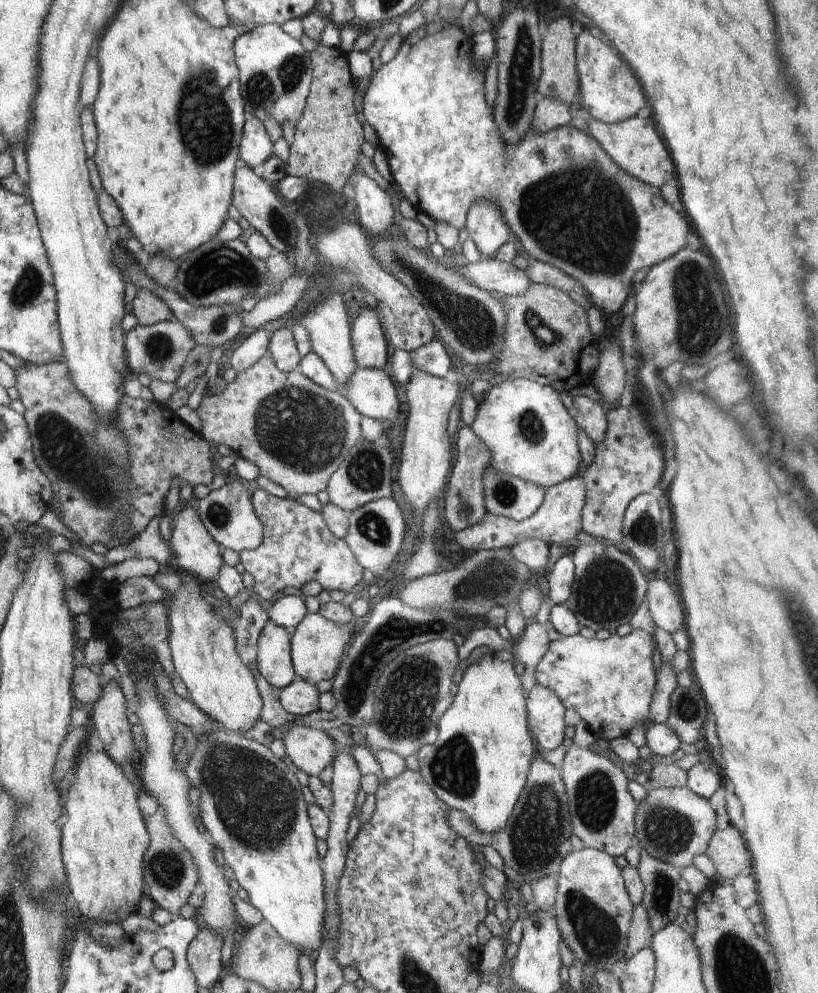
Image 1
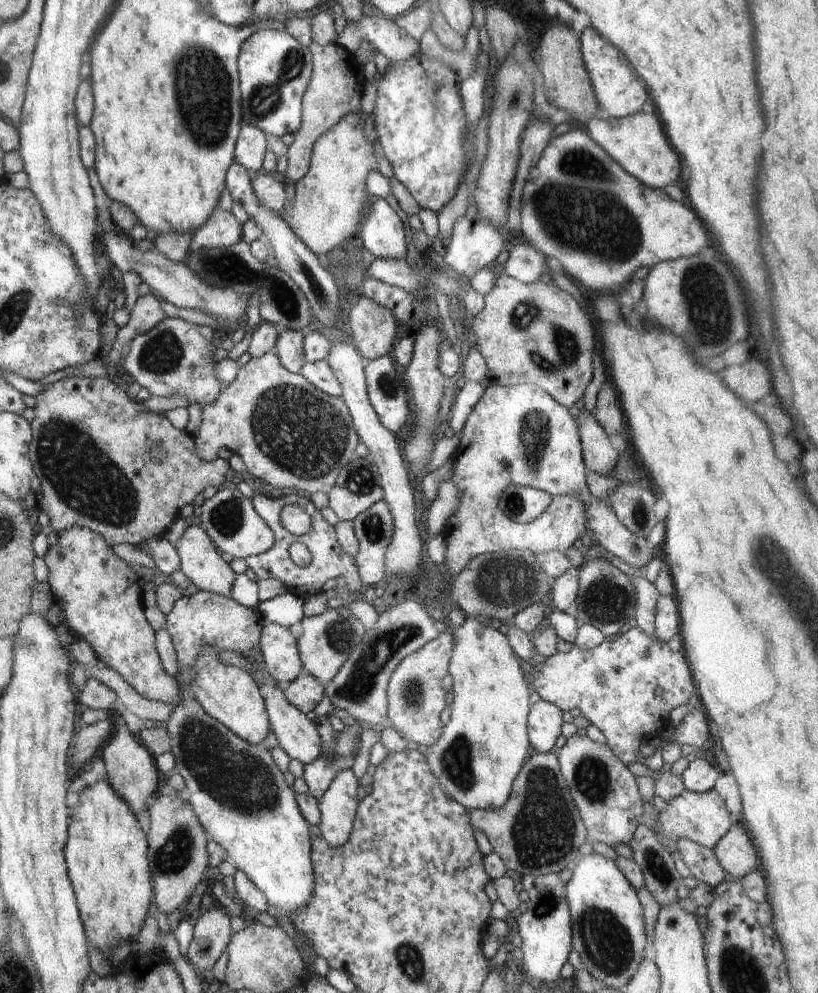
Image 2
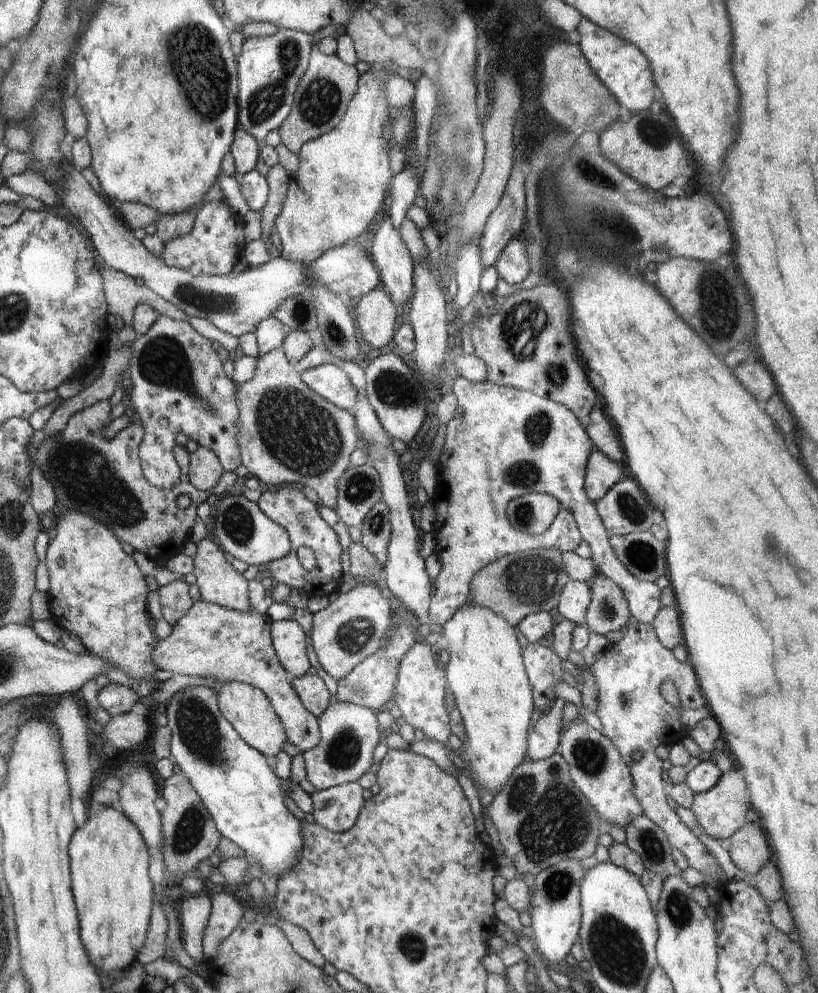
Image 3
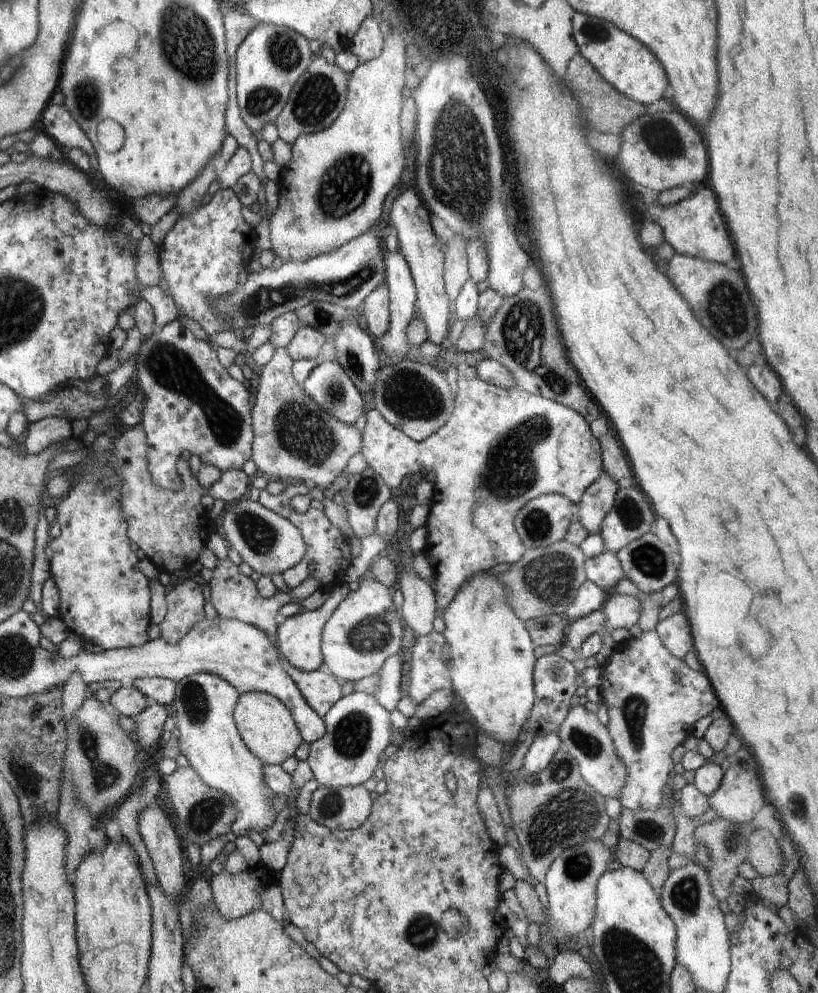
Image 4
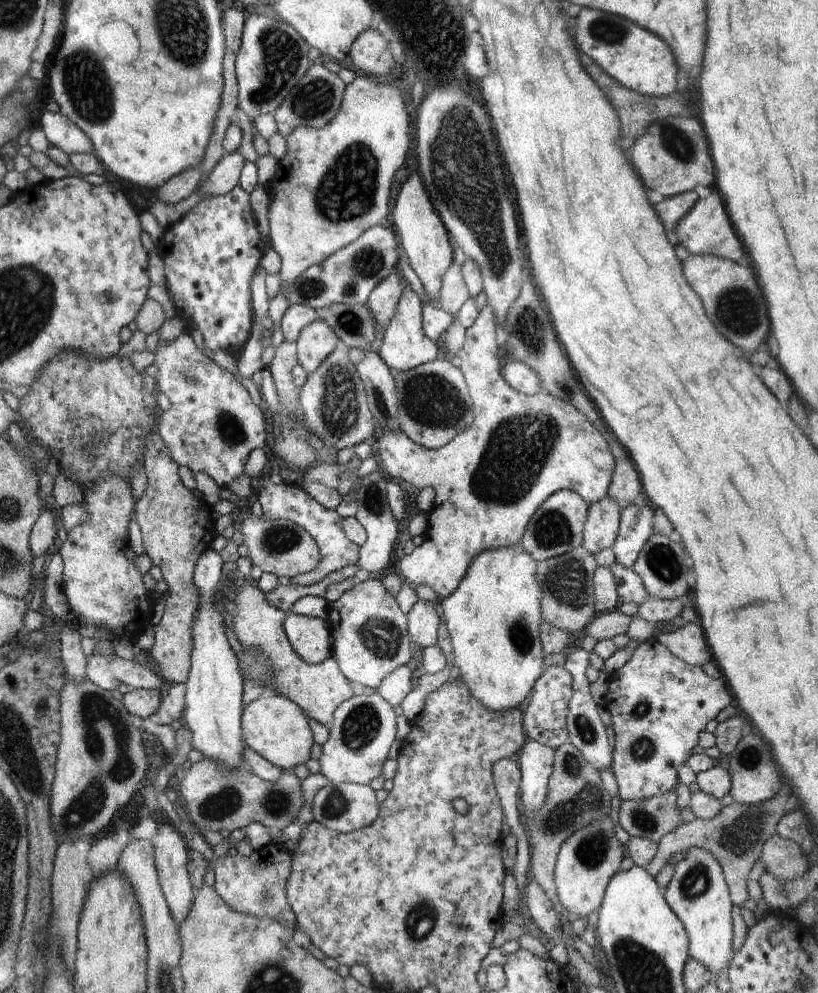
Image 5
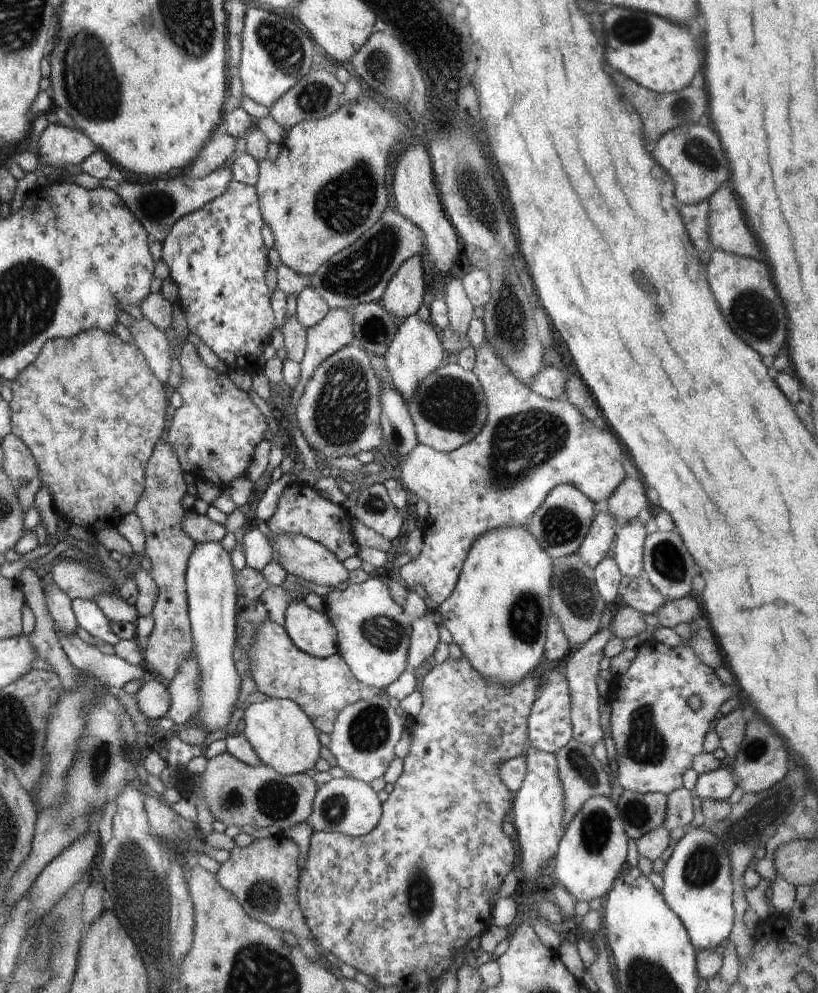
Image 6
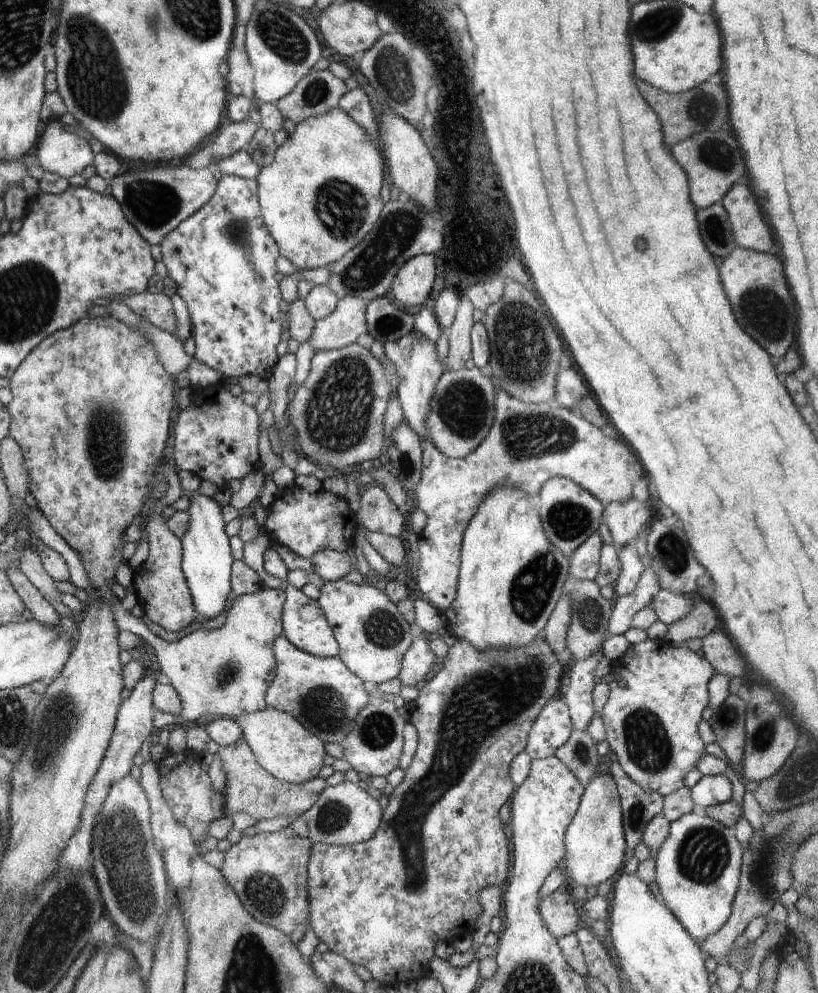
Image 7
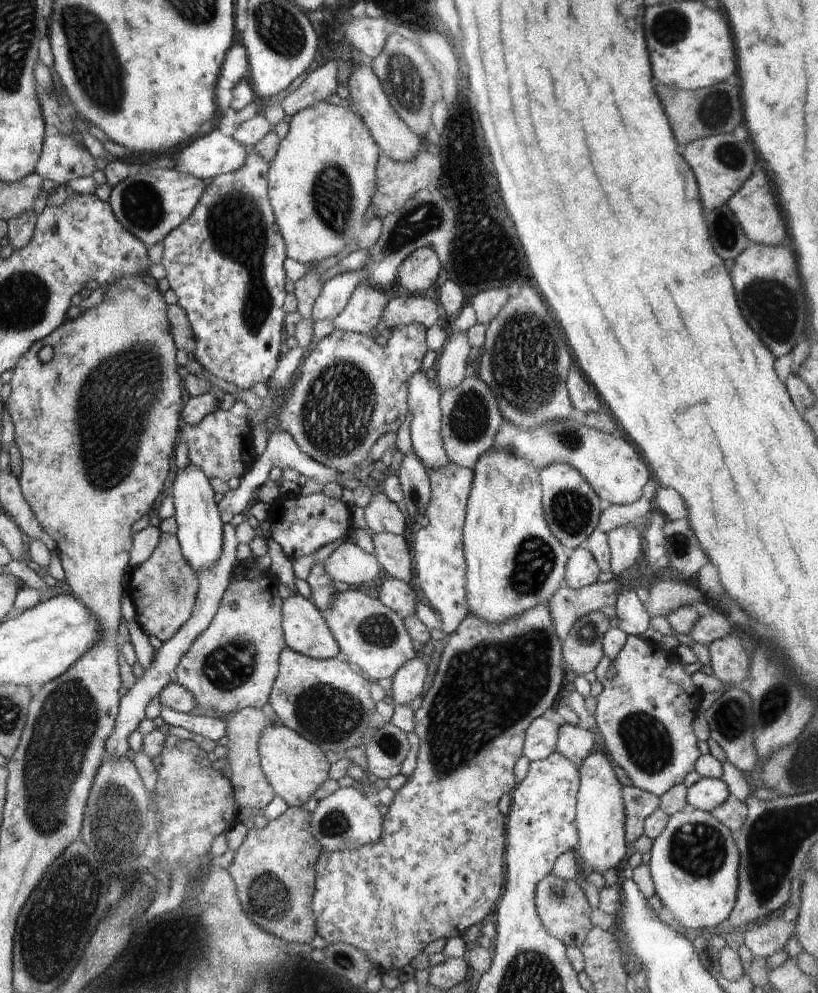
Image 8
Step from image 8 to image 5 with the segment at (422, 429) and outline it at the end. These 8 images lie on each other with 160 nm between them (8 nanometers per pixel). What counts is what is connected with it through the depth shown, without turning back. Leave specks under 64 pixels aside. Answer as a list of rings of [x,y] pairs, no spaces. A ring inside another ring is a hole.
[[[404,277],[401,278],[405,288],[402,298],[399,300],[396,314],[390,324],[381,331],[382,344],[377,352],[391,371],[398,373],[412,370],[421,364],[433,361],[438,356],[438,345],[423,331],[422,303],[425,299],[414,293]]]

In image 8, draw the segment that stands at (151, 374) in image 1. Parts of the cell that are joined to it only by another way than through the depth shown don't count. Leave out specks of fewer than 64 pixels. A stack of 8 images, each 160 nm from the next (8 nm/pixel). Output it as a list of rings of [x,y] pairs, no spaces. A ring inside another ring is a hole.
[[[236,401],[227,411],[218,408],[210,413],[196,426],[185,425],[181,429],[181,438],[187,442],[189,458],[192,465],[196,465],[210,478],[241,478],[250,468],[257,456],[252,444],[252,429],[247,419],[250,409],[245,402]]]

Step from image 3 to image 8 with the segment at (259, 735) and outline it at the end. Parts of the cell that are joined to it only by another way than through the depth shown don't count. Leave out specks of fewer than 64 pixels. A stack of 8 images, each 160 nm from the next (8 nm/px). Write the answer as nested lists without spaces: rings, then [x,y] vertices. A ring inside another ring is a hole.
[[[272,724],[259,738],[258,752],[261,769],[273,788],[289,807],[301,807],[313,798],[315,792],[328,780],[330,763],[319,746],[308,742],[297,732],[283,725]]]

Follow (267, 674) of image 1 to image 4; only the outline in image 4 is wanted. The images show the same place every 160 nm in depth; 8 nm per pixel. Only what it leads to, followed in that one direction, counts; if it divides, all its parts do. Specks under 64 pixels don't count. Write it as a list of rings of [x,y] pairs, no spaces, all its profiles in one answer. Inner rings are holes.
[[[345,579],[343,583],[336,585],[329,591],[329,598],[318,608],[318,610],[304,610],[301,614],[288,618],[283,623],[278,623],[276,628],[276,636],[274,636],[274,645],[276,646],[281,658],[288,661],[292,666],[303,671],[313,671],[319,669],[323,665],[322,654],[320,650],[322,630],[326,622],[330,620],[330,616],[334,610],[338,608],[340,602],[348,596],[350,589],[348,581]]]

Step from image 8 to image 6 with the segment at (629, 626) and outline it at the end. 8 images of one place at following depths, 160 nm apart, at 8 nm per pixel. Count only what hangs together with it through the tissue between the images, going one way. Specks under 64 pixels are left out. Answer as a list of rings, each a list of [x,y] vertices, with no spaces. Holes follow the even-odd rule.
[[[638,518],[621,525],[616,536],[613,559],[622,576],[643,575],[643,544],[646,538],[645,525]]]

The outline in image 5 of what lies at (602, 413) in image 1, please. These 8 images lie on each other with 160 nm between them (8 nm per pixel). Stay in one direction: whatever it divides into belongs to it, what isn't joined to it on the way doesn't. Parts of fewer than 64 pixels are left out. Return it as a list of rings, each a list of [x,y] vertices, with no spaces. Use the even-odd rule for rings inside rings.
[[[610,498],[589,505],[583,526],[582,546],[590,554],[594,555],[614,544],[618,536],[622,507],[622,504]]]

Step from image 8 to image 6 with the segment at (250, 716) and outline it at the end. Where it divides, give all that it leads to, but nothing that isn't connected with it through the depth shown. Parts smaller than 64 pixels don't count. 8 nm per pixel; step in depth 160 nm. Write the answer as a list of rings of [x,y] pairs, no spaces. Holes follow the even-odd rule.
[[[228,751],[207,760],[207,768],[194,778],[194,786],[196,790],[188,796],[195,799],[198,791],[204,792],[210,812],[227,827],[241,828],[245,824],[258,828],[276,826],[282,833],[307,820],[312,814],[313,800],[317,793],[315,780],[306,773],[281,775],[264,763],[246,764]]]

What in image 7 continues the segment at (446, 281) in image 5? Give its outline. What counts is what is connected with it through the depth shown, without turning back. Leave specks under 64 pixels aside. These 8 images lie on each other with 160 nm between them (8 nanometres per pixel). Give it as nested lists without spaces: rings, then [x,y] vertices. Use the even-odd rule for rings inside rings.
[[[460,294],[459,299],[454,323],[447,332],[450,350],[446,362],[450,370],[465,368],[466,362],[471,358],[471,331],[475,324],[472,312],[475,309],[463,294]]]

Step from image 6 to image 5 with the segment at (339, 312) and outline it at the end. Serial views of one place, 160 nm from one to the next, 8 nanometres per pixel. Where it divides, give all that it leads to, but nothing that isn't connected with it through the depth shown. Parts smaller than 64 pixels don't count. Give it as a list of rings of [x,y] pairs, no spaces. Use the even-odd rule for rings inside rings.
[[[320,319],[300,331],[297,344],[297,359],[304,370],[313,373],[335,349],[339,338],[333,328]]]

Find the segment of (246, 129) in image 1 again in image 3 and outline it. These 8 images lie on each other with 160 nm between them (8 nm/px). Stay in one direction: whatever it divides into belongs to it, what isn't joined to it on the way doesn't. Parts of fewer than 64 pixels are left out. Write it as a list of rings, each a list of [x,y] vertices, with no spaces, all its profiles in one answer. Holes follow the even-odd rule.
[[[238,128],[235,131],[235,138],[229,152],[235,161],[238,178],[256,169],[256,165],[260,162],[262,145],[254,136],[250,136],[246,130]]]

